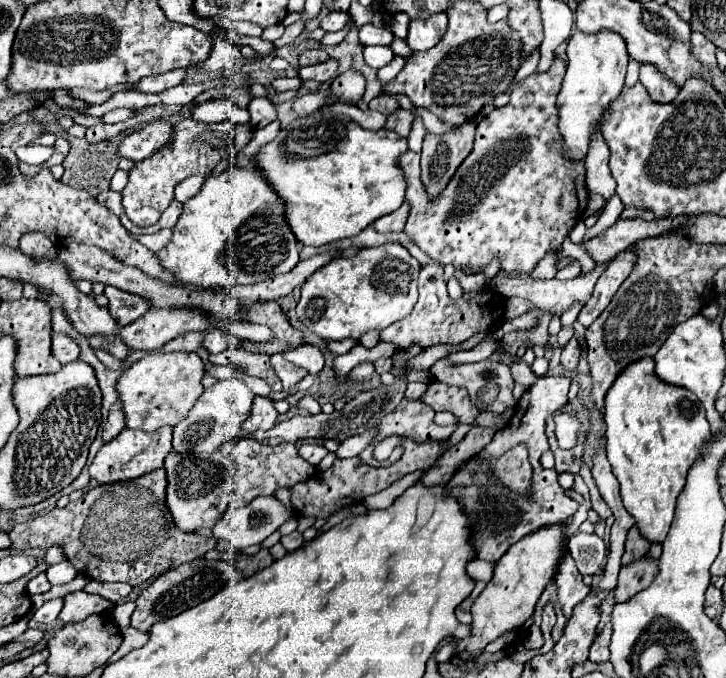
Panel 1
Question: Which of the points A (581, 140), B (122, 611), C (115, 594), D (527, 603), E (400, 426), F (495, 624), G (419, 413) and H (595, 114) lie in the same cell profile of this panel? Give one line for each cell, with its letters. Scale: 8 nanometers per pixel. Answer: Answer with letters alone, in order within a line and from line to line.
A H
B
C
D F
E G

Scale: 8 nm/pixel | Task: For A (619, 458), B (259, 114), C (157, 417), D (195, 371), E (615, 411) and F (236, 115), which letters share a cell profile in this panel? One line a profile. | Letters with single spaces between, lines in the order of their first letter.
A E
B
C D
F

